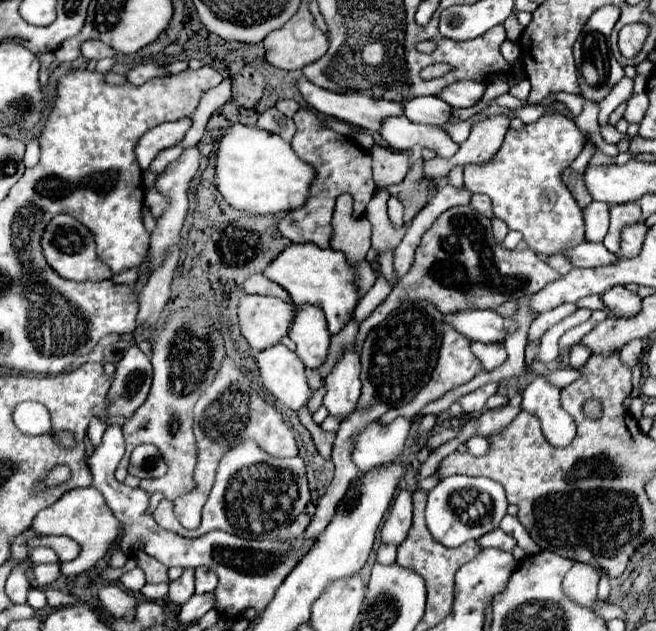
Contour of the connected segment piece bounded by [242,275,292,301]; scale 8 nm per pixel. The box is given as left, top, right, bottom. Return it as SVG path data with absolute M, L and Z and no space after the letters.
M252 275L250 279L244 281L242 289L244 289L244 293L266 293L266 295L272 295L272 297L280 297L284 301L292 301L290 295L278 283L266 279L264 275Z

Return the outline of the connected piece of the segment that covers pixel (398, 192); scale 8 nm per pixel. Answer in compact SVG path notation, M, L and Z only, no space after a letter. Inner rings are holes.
M422 159L414 161L402 183L388 187L388 193L398 197L404 203L404 223L410 223L416 217L416 213L434 195L434 191L430 189L430 183L424 179L422 163L424 163Z

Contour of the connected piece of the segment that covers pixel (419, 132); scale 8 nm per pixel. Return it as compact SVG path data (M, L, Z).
M388 117L380 129L382 139L396 151L412 149L414 145L432 149L438 157L452 157L460 145L456 145L442 127L412 123L408 117Z

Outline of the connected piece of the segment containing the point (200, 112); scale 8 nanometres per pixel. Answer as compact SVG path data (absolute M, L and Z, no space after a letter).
M224 79L220 85L208 89L208 91L200 97L200 103L198 103L196 111L194 111L192 117L190 117L190 119L192 119L192 127L190 127L190 131L186 133L182 147L192 147L192 145L196 145L196 143L202 139L210 115L212 115L220 105L224 105L226 101L230 101L230 81L228 81L228 79Z

